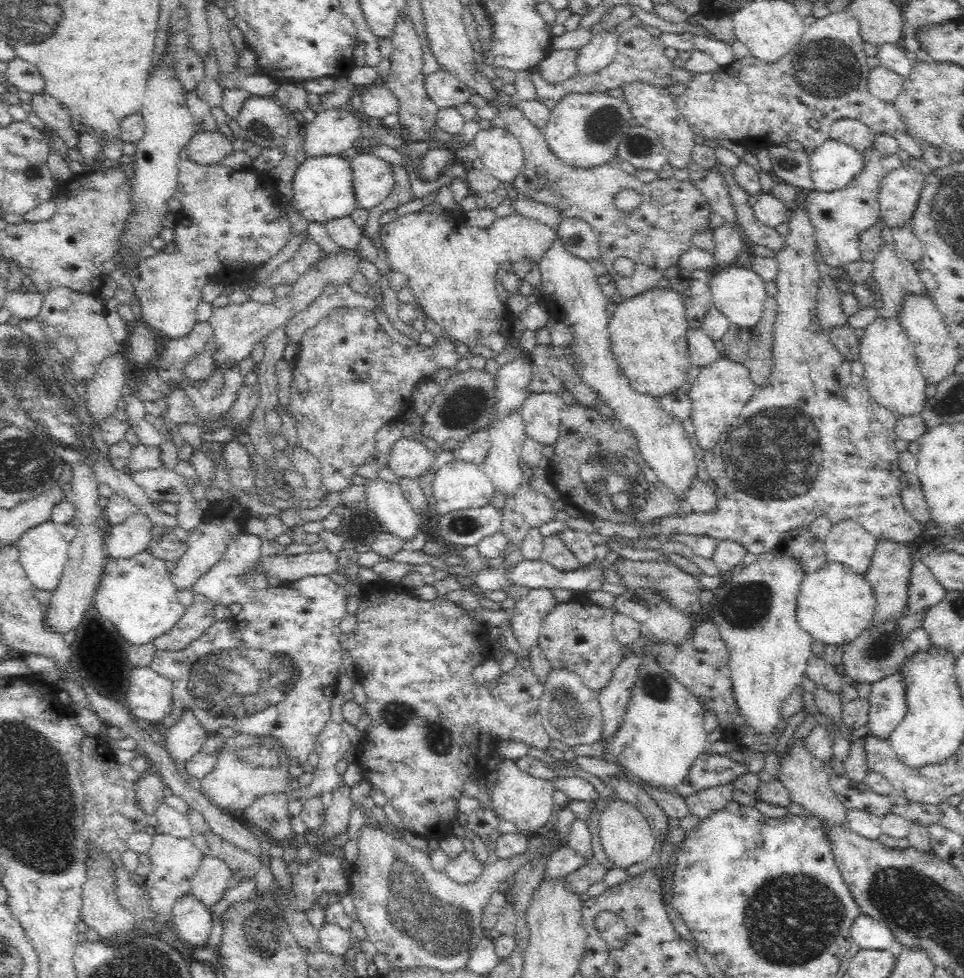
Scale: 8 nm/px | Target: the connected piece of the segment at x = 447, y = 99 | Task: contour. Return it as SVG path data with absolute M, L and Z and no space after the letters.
M441 69L425 76L424 89L439 109L469 102L470 97L475 94L472 88L466 86L450 71Z

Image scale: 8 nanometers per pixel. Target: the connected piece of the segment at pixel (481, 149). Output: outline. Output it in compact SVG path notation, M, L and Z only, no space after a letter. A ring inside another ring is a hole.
M506 128L480 129L475 135L473 145L483 167L500 182L513 182L522 170L523 148Z

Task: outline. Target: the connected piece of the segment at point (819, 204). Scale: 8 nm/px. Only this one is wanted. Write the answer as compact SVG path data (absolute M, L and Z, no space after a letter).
M873 145L868 146L862 152L862 170L846 186L831 193L812 190L801 197L798 205L802 206L814 227L815 239L824 264L839 268L848 262L861 259L858 250L860 233L880 220L881 213L877 198L881 178L888 173L883 167L882 159L883 157Z

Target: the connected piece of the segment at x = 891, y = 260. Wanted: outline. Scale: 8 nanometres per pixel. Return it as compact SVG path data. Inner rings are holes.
M887 225L880 230L882 244L871 262L871 278L879 286L882 302L876 317L882 318L896 317L898 310L902 308L902 296L906 292L930 294L920 281L913 263L898 253L893 230L894 228Z

